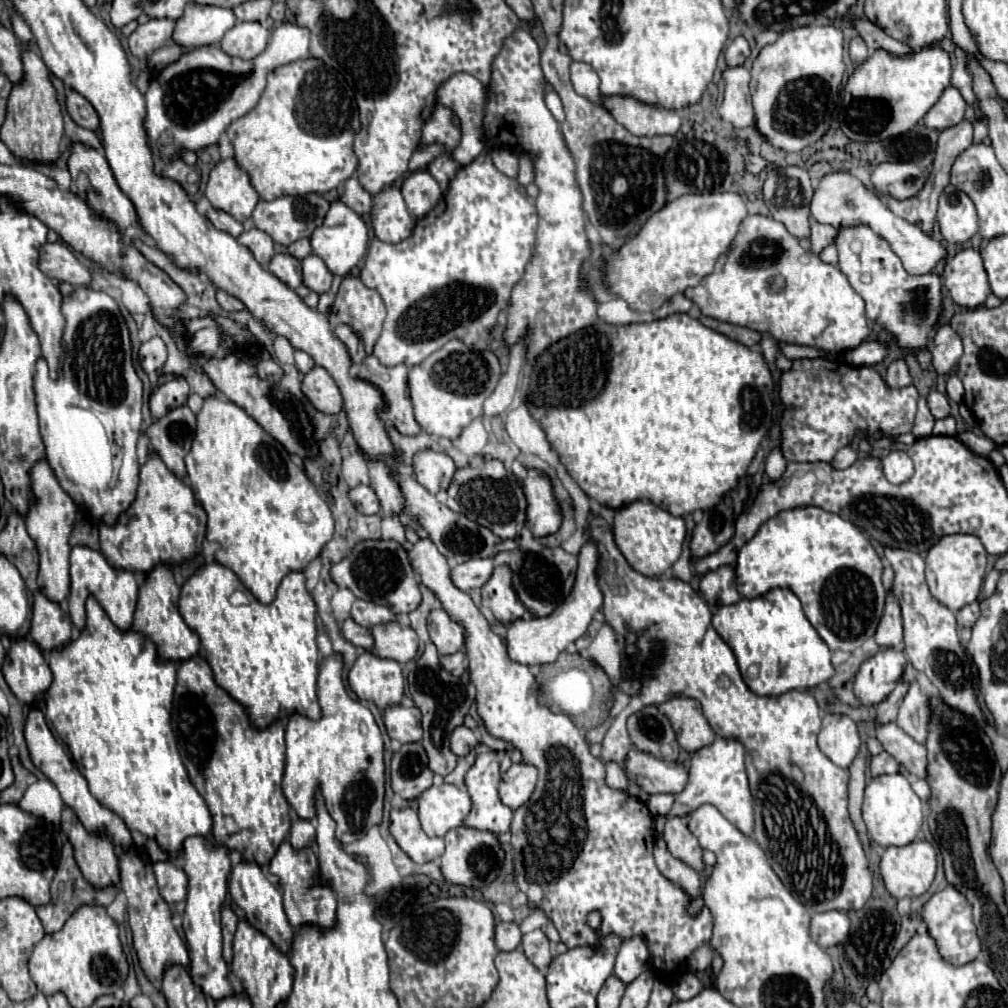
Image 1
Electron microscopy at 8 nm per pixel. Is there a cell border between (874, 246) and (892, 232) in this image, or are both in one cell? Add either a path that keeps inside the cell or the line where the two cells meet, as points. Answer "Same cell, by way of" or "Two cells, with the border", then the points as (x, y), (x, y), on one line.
Two cells, with the border (839, 232), (842, 229), (868, 226), (876, 235), (879, 235), (888, 242), (890, 249), (898, 255), (904, 269), (911, 276), (931, 273)

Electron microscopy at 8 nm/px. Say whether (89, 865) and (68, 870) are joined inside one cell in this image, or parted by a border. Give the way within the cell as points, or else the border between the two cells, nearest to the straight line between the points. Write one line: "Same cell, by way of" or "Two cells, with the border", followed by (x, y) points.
Two cells, with the border (69, 841), (73, 847), (74, 859), (84, 879), (92, 887), (106, 889), (106, 887), (119, 886)

